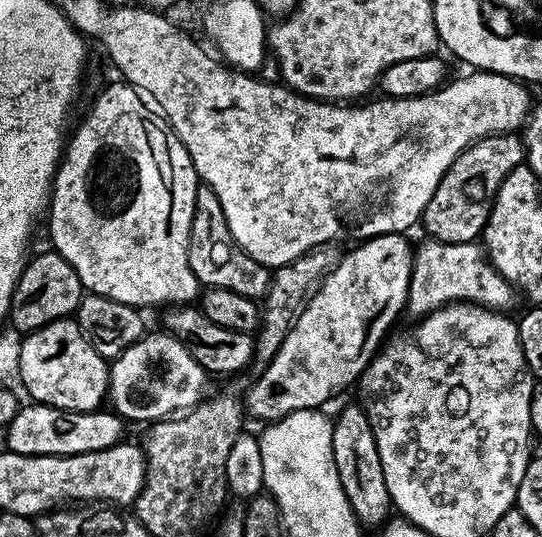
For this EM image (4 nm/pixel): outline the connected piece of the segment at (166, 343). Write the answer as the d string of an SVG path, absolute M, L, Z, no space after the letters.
M165 331L147 333L137 343L131 344L121 356L114 358L109 365L109 405L114 412L124 420L147 421L154 423L172 416L174 413L185 411L198 404L208 392L209 375L199 363L185 350L176 337Z

